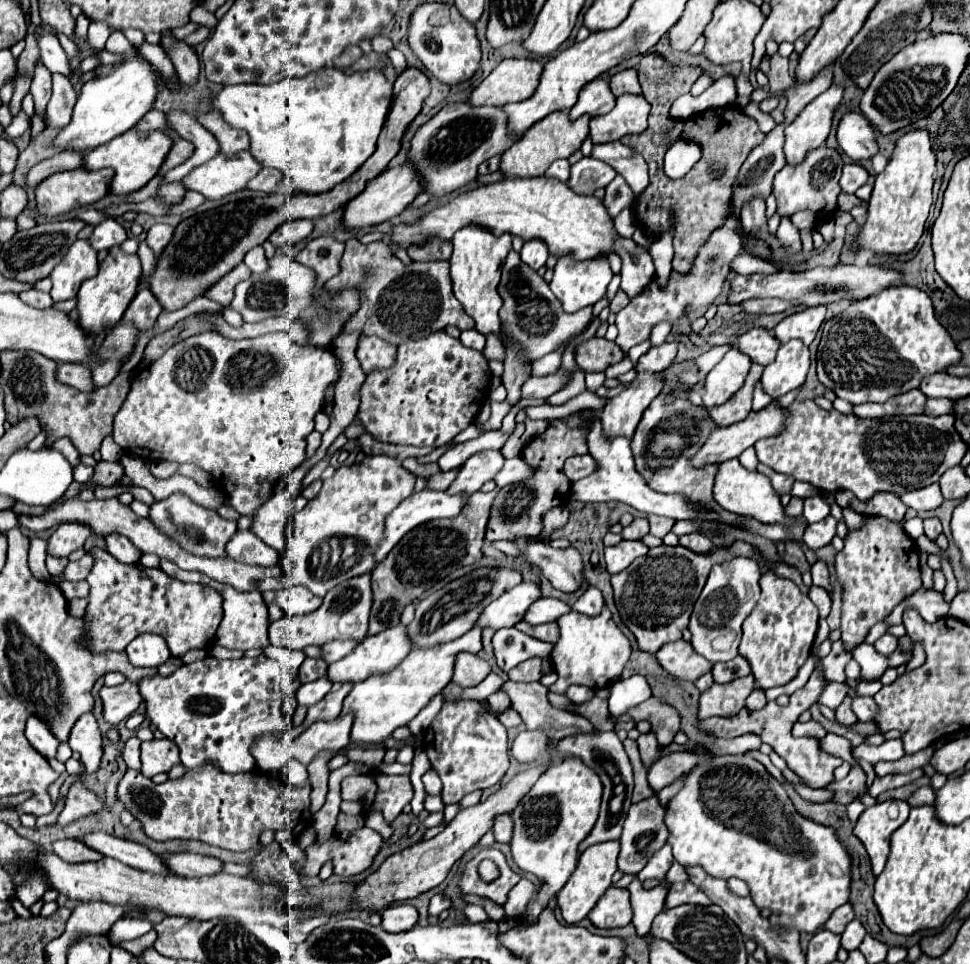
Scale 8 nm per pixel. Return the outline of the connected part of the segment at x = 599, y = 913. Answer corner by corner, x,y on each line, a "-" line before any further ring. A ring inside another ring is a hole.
611,885
595,909
589,913
589,919
595,927
623,927
631,921
633,911
629,905
629,891
623,887

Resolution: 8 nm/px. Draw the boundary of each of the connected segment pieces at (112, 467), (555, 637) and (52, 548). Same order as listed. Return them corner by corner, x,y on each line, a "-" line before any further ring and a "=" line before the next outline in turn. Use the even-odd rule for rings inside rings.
99,461
95,465
95,475
89,483
97,483
97,485
115,485
119,479
123,477
123,465
119,461
111,463
111,461
=
524,620
519,621
515,625
519,631
525,631
541,641
549,641
549,643
557,643
559,641
559,625
557,623
549,623
549,625
539,625
539,627
531,627
=
63,523
49,537
47,553
55,557
69,557
69,553
85,545
89,535
91,535
91,529
87,529
85,523

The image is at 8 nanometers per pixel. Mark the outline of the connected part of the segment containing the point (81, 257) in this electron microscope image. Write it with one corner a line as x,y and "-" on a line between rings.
77,239
71,245
65,259
59,265
55,265
55,269
49,275
53,281
53,301
65,301
75,297
79,285
85,279
91,279
97,273
97,269
97,251
91,247
89,239

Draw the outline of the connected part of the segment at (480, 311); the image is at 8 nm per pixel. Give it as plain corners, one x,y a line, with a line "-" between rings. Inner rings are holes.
465,225
453,235
453,255
451,255
451,279
453,279
453,293
461,301
463,309
475,319
477,331
497,333
501,337
501,321
497,311
501,309
501,297
497,293
497,285
501,279
501,267
511,251
511,235
495,235
481,225

